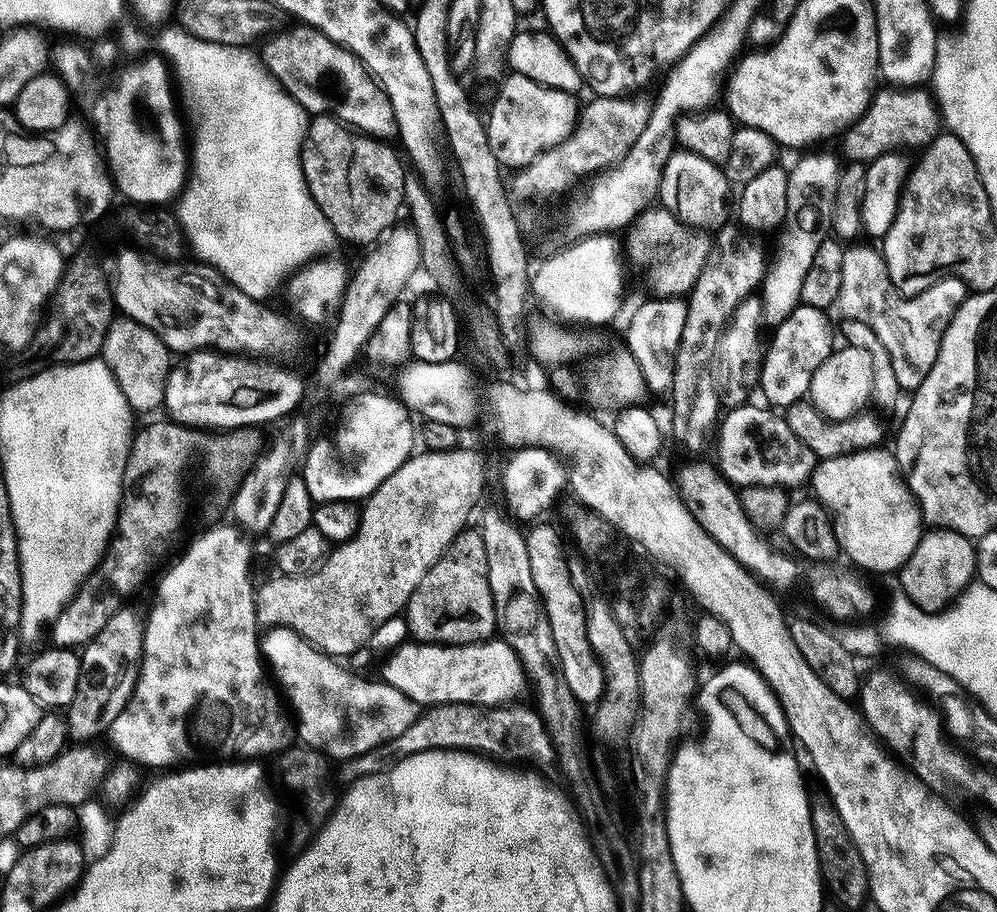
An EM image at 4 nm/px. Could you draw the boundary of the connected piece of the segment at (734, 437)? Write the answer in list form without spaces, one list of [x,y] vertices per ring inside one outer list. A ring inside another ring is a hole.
[[[739,404],[723,413],[718,424],[720,441],[716,444],[716,467],[729,484],[740,488],[749,488],[751,484],[779,486],[785,490],[800,488],[803,484],[805,487],[811,481],[818,457],[810,446],[802,446],[779,411],[760,404]]]

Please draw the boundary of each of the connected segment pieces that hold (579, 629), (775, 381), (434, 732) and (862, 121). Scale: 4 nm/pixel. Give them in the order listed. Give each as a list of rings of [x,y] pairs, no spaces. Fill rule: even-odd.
[[[537,523],[533,527],[537,528],[532,533],[529,531],[526,536],[534,586],[544,602],[550,626],[555,632],[559,667],[564,670],[568,668],[566,681],[574,699],[581,705],[595,706],[603,700],[604,689],[607,686],[604,667],[600,664],[600,658],[593,650],[586,632],[584,600],[572,581],[572,575],[568,569],[569,557],[564,556],[559,534],[550,525],[544,523]]]
[[[801,302],[780,325],[774,328],[772,341],[769,344],[767,341],[762,352],[758,377],[758,392],[765,396],[763,399],[769,405],[787,410],[794,402],[808,396],[814,370],[818,370],[818,366],[822,366],[822,362],[826,362],[828,355],[834,351],[834,343],[832,344],[834,324],[832,326],[828,321],[828,315],[825,309]]]
[[[520,702],[507,706],[484,707],[476,704],[438,704],[429,707],[396,740],[380,748],[370,750],[353,760],[343,761],[342,768],[349,781],[391,768],[401,756],[425,752],[431,748],[463,748],[465,752],[487,754],[501,762],[533,760],[536,764],[548,764],[557,759],[558,752],[540,714],[535,709],[523,708]]]
[[[884,86],[873,91],[867,110],[843,133],[844,152],[849,161],[871,162],[887,152],[907,149],[907,144],[917,149],[927,146],[941,128],[936,101],[927,87]]]

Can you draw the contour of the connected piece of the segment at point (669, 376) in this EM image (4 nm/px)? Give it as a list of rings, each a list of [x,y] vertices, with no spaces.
[[[681,297],[651,298],[642,303],[632,314],[626,328],[624,346],[642,370],[644,384],[651,393],[667,393],[673,382],[675,354],[686,322],[687,301]]]

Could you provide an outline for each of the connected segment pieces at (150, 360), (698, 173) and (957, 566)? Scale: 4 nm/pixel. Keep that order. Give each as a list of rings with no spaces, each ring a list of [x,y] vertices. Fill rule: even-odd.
[[[117,315],[110,330],[106,330],[106,342],[100,356],[106,366],[110,366],[126,402],[135,413],[152,412],[163,405],[168,375],[174,367],[174,356],[154,330],[142,326],[142,322],[132,320],[129,316]]]
[[[676,150],[662,170],[658,200],[667,212],[677,216],[688,227],[716,230],[729,219],[728,187],[730,181],[717,161]]]
[[[932,528],[925,531],[918,546],[914,546],[914,554],[910,554],[910,558],[906,558],[906,562],[900,567],[898,588],[908,596],[910,602],[922,610],[940,612],[967,590],[975,576],[976,544],[957,532]]]

